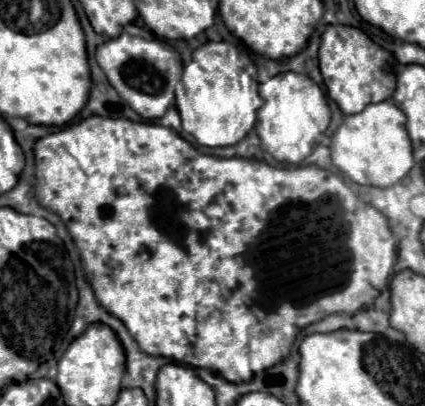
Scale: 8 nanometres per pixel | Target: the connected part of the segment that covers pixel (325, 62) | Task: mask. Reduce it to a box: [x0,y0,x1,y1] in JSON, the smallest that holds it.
[319,24,395,114]

